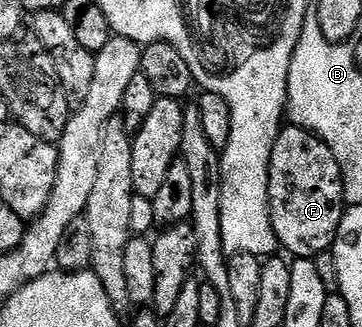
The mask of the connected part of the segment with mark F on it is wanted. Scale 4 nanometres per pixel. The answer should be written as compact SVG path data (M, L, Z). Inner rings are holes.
M287 124L283 127L278 132L270 156L268 199L274 234L279 246L287 249L285 252L291 258L312 259L333 250L346 192L342 186L340 163L336 163L336 155L332 155L328 143L299 125Z

